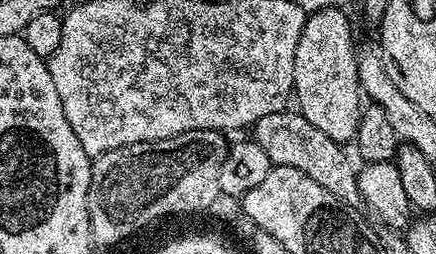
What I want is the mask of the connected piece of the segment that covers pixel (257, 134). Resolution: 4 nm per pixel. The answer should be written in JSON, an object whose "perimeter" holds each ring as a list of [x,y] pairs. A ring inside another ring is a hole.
{"perimeter":[[[296,109],[276,111],[267,117],[259,117],[251,128],[252,142],[258,143],[270,162],[279,167],[290,167],[315,181],[315,185],[323,185],[327,193],[339,197],[345,203],[356,204],[359,199],[359,185],[357,184],[358,168],[353,167],[349,155],[342,144],[331,141],[323,129],[315,129],[307,117],[303,117]]]}

